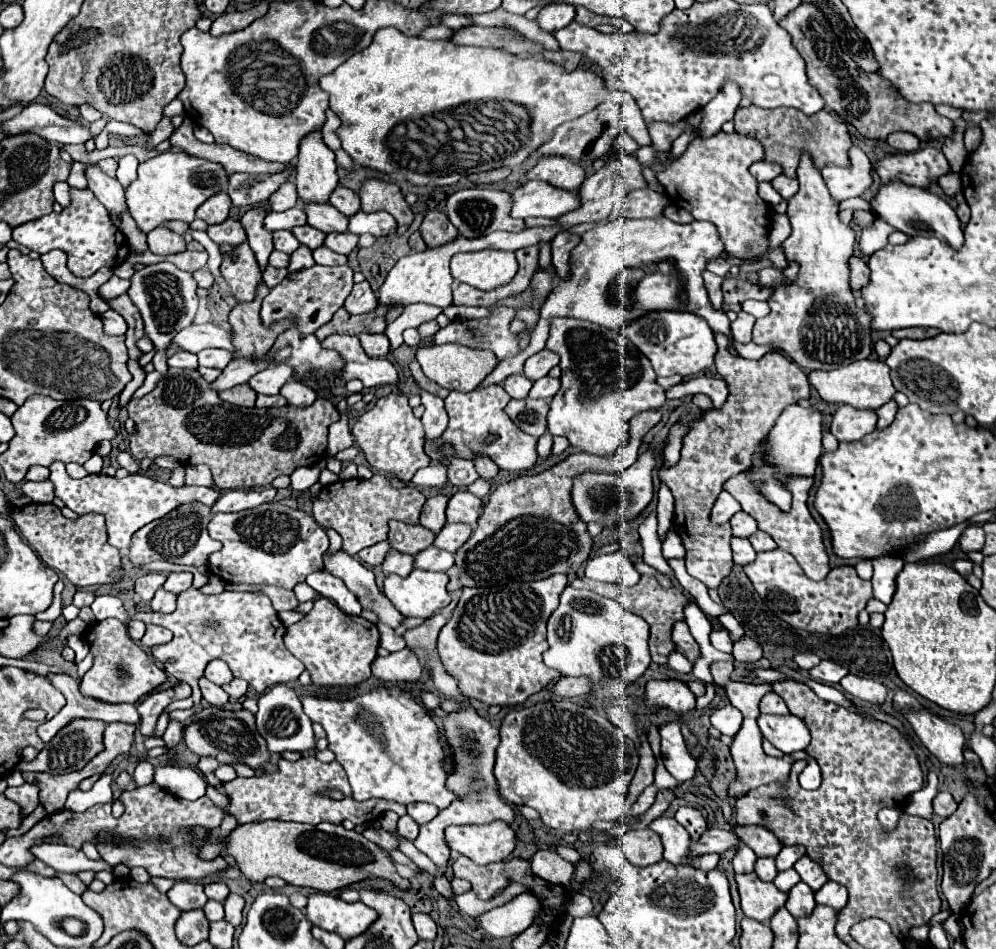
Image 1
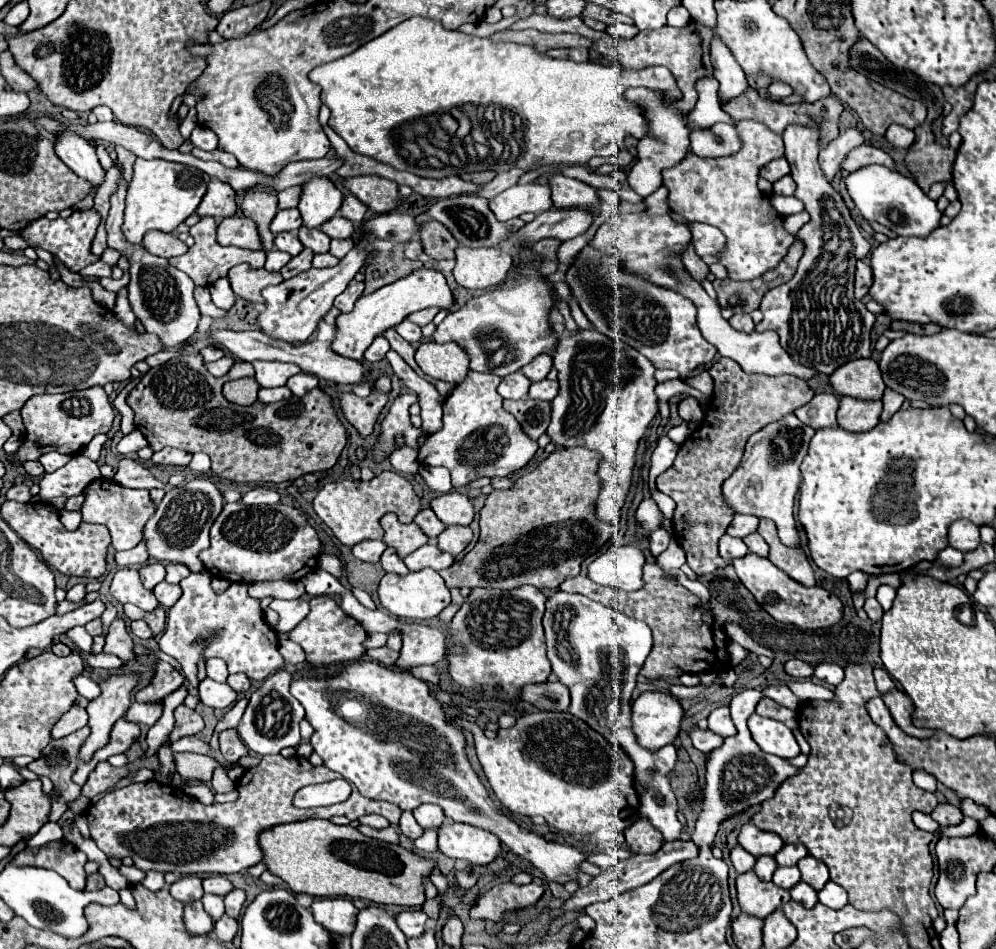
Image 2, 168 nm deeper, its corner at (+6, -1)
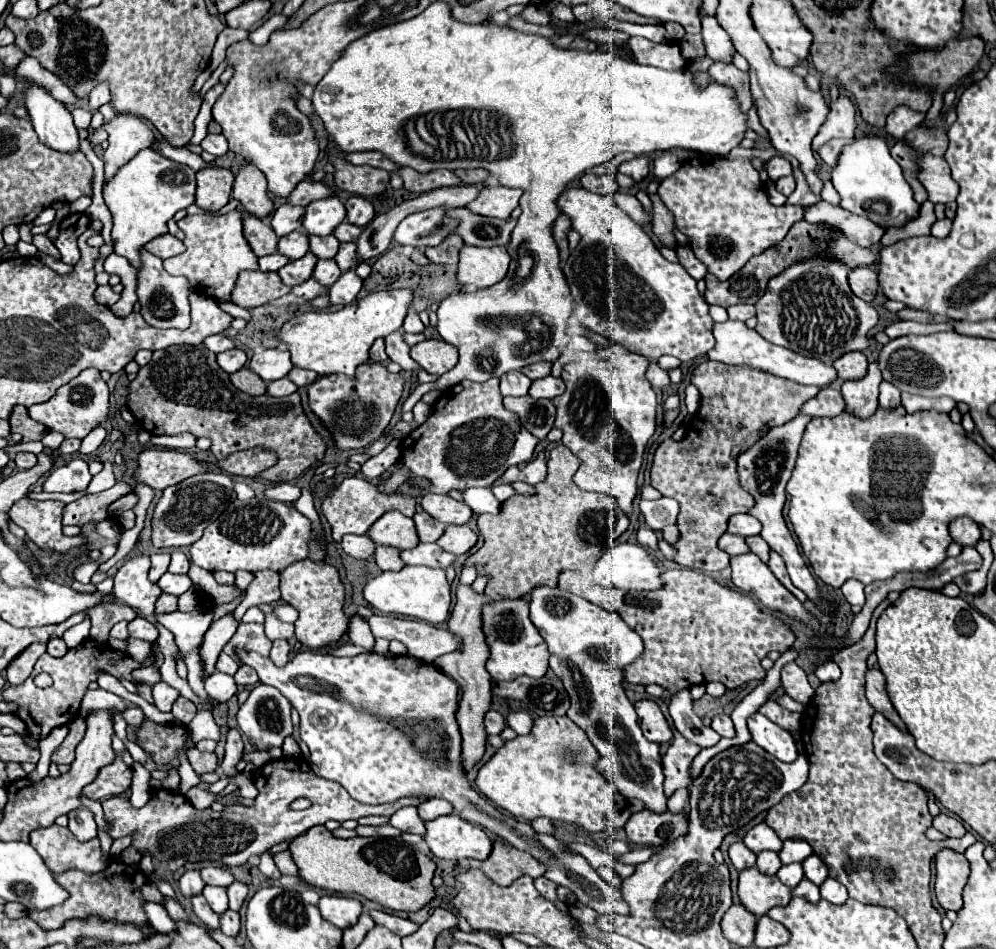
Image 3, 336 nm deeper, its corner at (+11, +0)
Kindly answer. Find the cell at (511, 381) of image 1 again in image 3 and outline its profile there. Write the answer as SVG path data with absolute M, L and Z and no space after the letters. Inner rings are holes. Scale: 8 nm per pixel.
M510 371L508 375L500 377L500 393L502 395L512 395L512 397L526 395L530 385L532 385L532 381L526 375L522 375L520 371Z

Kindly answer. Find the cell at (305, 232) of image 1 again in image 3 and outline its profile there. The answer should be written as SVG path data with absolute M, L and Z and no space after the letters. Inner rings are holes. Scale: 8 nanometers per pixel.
M308 235L308 241L310 241L310 251L318 259L332 259L338 251L338 245L340 245L340 241L334 235L326 235L326 237Z

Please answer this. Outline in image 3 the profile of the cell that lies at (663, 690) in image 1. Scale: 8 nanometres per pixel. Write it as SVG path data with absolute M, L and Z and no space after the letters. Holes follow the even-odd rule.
M642 699L636 705L638 713L638 723L646 739L656 741L656 743L666 743L672 739L672 729L660 709L660 705L652 699Z

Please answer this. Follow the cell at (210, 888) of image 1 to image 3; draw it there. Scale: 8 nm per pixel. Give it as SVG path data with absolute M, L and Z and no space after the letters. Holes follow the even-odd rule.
M216 865L204 867L204 869L200 871L200 875L202 875L202 879L204 879L204 883L206 883L206 885L228 887L228 885L234 881L234 877L230 875L230 871L228 871L228 869L224 869L224 867L216 867Z

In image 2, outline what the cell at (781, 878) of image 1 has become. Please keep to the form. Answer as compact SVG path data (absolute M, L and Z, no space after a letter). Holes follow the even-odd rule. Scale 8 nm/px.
M795 866L789 868L777 868L773 874L773 882L785 890L791 890L795 884L801 882L801 872Z

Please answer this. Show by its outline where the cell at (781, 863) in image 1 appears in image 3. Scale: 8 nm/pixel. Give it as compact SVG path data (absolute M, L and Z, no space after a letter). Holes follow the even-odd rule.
M788 839L788 841L784 841L784 847L782 847L782 851L778 855L780 855L780 861L784 865L796 863L796 861L800 863L808 855L812 855L812 847L806 841L802 841L802 839Z

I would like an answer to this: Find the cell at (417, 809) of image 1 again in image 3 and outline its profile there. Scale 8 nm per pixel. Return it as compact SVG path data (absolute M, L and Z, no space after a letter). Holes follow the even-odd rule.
M428 799L418 805L418 815L424 823L428 823L440 815L450 815L450 813L452 813L452 805L444 799Z

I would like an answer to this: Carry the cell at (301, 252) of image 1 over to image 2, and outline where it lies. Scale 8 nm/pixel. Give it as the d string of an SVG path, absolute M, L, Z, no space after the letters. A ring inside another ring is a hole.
M305 248L299 256L291 258L291 262L289 262L285 268L281 268L283 278L293 278L293 276L297 276L299 272L309 270L309 268L311 268L311 262L313 262L313 256L315 256L315 254L309 252L309 248Z

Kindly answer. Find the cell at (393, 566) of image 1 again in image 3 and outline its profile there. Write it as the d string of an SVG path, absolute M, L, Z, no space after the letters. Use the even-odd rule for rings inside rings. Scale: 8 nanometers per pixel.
M376 547L376 565L382 569L382 571L400 571L404 567L404 561L400 559L400 551L394 549L394 547Z

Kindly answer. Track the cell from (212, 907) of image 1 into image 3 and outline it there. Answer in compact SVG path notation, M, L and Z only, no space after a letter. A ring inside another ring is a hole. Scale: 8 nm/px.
M206 885L202 895L204 895L204 899L208 901L208 905L212 907L214 913L222 915L228 909L228 897L226 897L226 889L224 887L210 887L210 885Z

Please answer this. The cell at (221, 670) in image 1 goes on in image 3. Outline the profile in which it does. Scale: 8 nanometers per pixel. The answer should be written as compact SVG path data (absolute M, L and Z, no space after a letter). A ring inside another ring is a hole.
M220 653L218 661L216 661L216 671L226 673L226 675L234 675L236 669L238 669L238 665L236 665L236 663L226 655L226 653Z

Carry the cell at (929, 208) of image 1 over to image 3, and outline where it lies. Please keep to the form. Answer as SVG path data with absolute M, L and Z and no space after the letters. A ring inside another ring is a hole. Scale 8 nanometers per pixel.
M864 137L846 145L838 165L832 169L832 185L840 193L842 209L860 217L868 217L884 229L904 227L908 221L920 215L920 205L914 201L912 187L904 179L900 165L880 137Z

